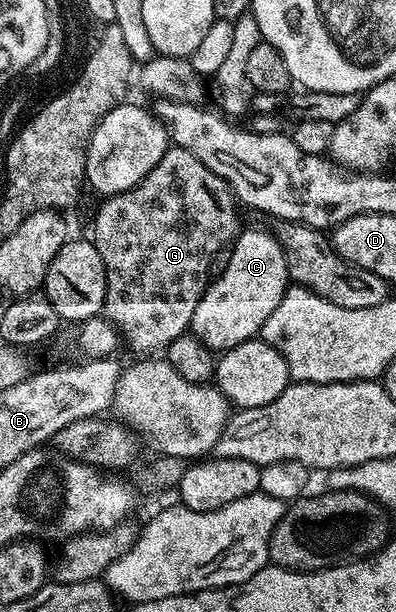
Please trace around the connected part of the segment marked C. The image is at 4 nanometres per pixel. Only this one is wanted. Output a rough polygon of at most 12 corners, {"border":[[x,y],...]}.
{"border":[[239,231],[189,331],[255,339],[291,283],[278,237]]}

